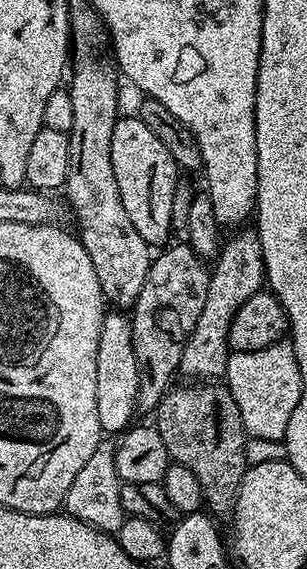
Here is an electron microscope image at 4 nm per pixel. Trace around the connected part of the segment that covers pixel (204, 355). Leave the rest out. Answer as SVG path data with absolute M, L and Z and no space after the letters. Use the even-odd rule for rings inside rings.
M241 229L230 235L233 236L230 239L228 236L224 240L221 254L212 264L207 301L203 301L203 313L199 321L195 321L195 329L187 345L183 345L179 371L182 376L185 374L186 380L189 381L217 381L224 376L225 366L231 354L229 345L231 321L239 305L243 305L247 297L251 297L266 286L263 249L256 230Z

